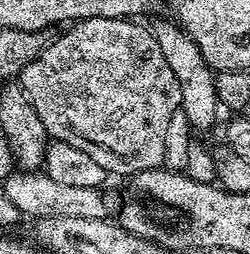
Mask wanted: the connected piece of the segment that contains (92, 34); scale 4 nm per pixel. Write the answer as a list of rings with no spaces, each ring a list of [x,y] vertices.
[[[89,18],[76,20],[55,41],[48,43],[21,73],[21,83],[29,102],[37,110],[37,118],[45,125],[51,140],[69,142],[77,150],[85,150],[108,173],[122,178],[153,170],[165,158],[165,133],[169,118],[180,111],[181,89],[172,67],[165,62],[154,31],[134,19]]]

